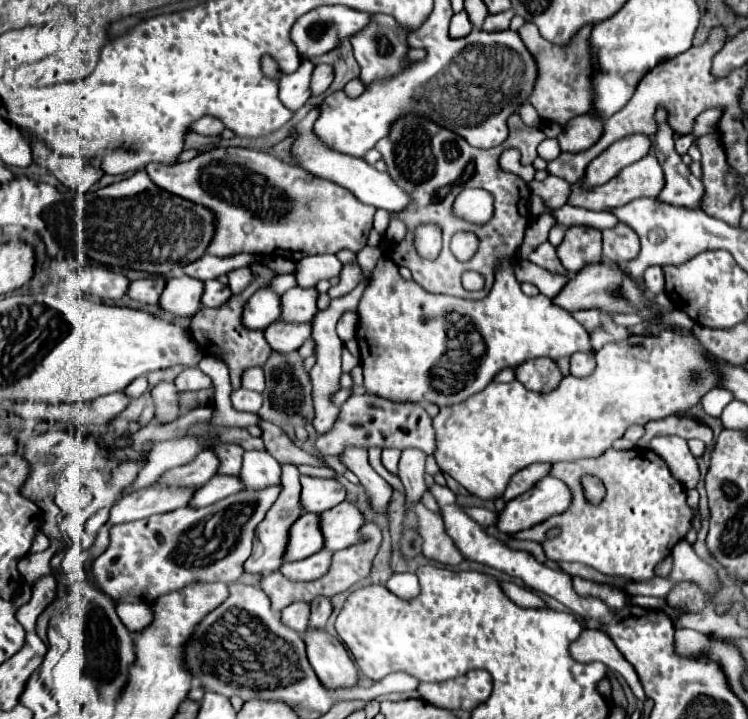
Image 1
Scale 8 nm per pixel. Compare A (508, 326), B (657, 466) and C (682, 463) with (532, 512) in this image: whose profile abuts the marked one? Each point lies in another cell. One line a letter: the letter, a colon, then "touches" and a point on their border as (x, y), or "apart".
A: apart
B: touches (556, 513)
C: apart

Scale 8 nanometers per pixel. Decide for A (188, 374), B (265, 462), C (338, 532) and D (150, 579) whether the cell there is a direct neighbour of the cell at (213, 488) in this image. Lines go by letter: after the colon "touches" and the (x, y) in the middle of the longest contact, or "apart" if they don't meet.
A: apart
B: touches (239, 481)
C: apart
D: touches (213, 503)

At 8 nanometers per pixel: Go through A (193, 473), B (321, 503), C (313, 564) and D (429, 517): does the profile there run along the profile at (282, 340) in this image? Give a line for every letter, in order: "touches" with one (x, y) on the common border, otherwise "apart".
A: apart
B: apart
C: apart
D: apart

